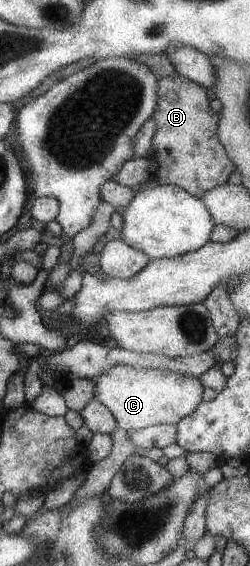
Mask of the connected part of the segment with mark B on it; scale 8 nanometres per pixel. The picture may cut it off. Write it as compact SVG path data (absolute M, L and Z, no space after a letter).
M174 75L168 80L158 78L157 99L154 112L151 117L154 119L156 130L151 138L151 149L149 155L158 165L153 175L159 186L171 184L184 189L193 197L201 198L202 195L215 186L224 184L229 174L234 171L233 162L227 157L223 146L219 143L216 132L219 114L211 111L207 101L206 89L197 82Z

